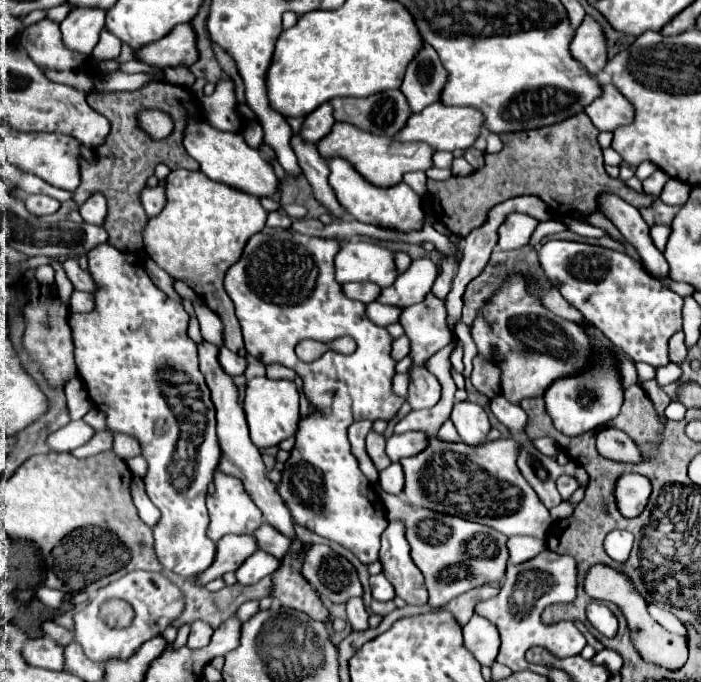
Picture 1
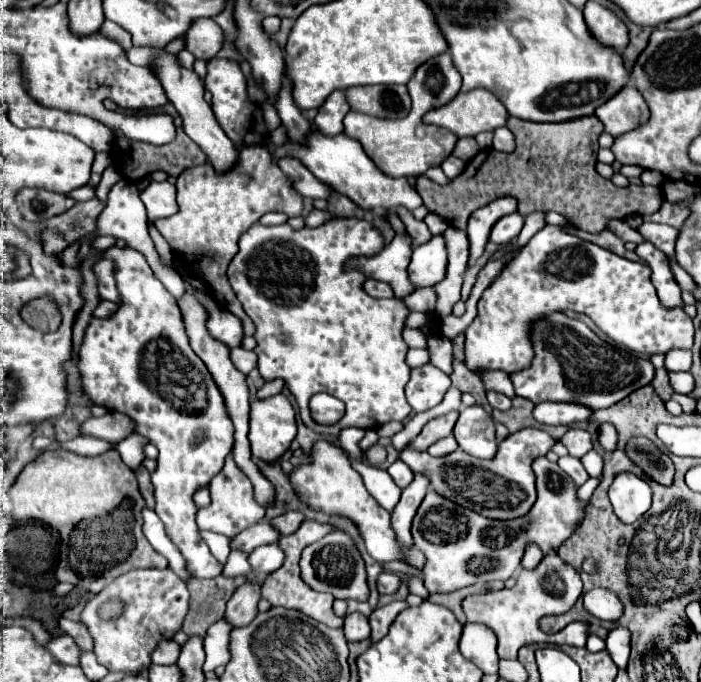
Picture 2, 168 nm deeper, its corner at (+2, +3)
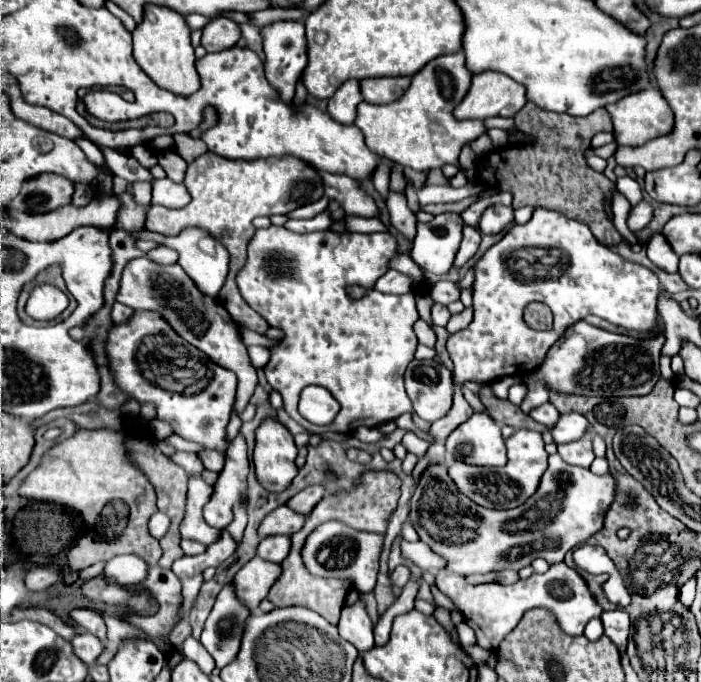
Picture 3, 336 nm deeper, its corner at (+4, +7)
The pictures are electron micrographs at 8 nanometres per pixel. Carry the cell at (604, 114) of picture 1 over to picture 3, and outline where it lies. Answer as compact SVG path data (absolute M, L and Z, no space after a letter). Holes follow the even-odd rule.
M655 87L643 89L641 93L631 93L629 97L623 97L613 105L605 105L605 109L611 115L613 133L619 145L643 145L653 137L669 133L669 129L673 127L673 111Z

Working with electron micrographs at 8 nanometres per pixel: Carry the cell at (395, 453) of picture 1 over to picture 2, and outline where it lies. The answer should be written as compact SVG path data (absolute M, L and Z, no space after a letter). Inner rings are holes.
M451 411L447 415L441 415L441 417L435 417L431 419L423 431L415 437L415 441L409 445L413 449L419 449L419 451L427 451L433 443L437 443L439 439L443 437L449 437L453 433L453 427L455 427L455 421L459 417L459 411Z

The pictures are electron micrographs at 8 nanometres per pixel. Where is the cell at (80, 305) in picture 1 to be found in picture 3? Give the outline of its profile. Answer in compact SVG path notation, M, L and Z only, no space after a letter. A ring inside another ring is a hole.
M117 301L111 307L111 319L113 319L113 323L127 321L131 317L131 313L133 313L133 309L129 309L129 307L125 307L123 303L117 303Z

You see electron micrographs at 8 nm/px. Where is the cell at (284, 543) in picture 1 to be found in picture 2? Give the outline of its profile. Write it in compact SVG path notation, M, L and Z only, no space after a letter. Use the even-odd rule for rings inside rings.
M287 511L287 513L279 515L279 517L275 517L271 523L275 525L275 529L281 535L289 535L289 533L295 533L299 529L303 519L305 519L305 515L301 511Z

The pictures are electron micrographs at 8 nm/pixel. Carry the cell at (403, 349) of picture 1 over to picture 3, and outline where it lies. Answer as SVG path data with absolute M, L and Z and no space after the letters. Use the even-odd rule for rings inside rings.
M419 319L415 323L415 335L417 335L419 343L423 343L427 347L433 347L435 345L435 333L433 333L433 329L423 319Z

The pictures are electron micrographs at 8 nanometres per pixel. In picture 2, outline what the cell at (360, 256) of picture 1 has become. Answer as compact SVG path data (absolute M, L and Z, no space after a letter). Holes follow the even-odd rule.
M403 233L403 235L397 235L383 249L383 253L375 255L375 257L355 257L351 263L355 267L363 267L361 271L369 279L389 283L395 291L395 297L407 297L415 291L415 285L411 285L409 273L407 273L411 253L413 253L411 237L407 233Z

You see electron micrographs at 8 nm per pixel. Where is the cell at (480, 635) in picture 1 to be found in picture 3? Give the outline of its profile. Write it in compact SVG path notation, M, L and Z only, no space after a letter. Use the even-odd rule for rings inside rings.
M467 623L457 625L457 633L459 633L461 647L469 647L469 645L475 645L475 643L477 643L477 637L475 637L473 629L469 629L469 625L467 625Z

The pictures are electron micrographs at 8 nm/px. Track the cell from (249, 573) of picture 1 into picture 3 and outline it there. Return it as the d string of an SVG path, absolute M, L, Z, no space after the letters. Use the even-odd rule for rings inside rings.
M287 535L265 537L265 539L261 539L261 543L257 547L257 557L271 561L271 563L281 563L287 557L289 547L291 547L291 541Z

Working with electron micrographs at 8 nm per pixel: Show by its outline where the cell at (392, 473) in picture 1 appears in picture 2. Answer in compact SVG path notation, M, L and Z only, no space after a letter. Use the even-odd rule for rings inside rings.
M395 461L391 467L389 467L389 475L393 477L393 481L405 489L411 481L413 481L413 471L403 463L403 461Z

